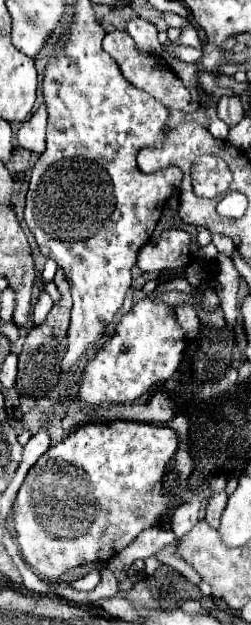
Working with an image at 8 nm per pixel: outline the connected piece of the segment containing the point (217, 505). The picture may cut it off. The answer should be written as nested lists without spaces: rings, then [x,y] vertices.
[[[226,490],[214,494],[214,496],[208,500],[204,518],[206,518],[206,522],[208,522],[212,528],[218,528],[218,524],[220,524],[220,516],[222,516],[222,510],[224,510],[224,506],[226,506],[226,500],[228,500]]]

